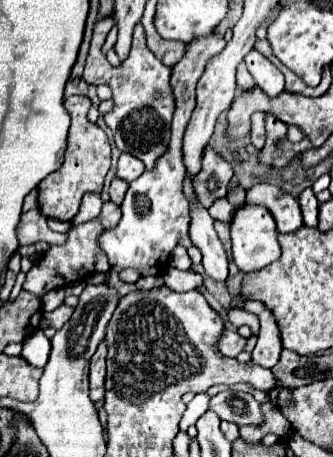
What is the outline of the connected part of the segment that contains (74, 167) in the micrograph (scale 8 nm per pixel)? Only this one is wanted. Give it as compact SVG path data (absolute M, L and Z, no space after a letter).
M73 95L73 97L67 97L63 105L67 113L71 115L65 159L63 159L63 165L53 175L47 175L37 185L37 189L39 189L39 211L45 217L53 217L59 221L71 221L79 211L83 193L87 191L99 193L103 189L103 179L111 167L111 145L109 145L105 131L87 119L89 109L93 107L89 97Z

